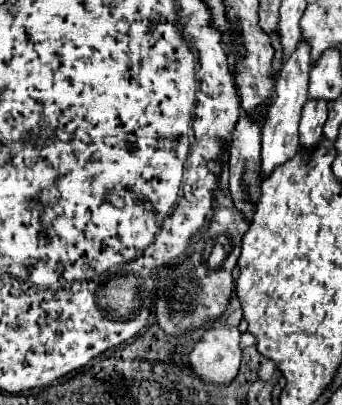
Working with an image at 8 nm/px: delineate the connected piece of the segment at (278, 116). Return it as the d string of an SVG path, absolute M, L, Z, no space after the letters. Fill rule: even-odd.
M300 41L292 57L284 63L284 67L278 73L276 81L276 101L268 109L266 123L262 125L262 175L268 175L274 171L276 165L286 163L296 155L300 149L298 141L298 123L300 123L300 113L302 107L308 99L308 73L312 69L312 59L310 59L310 49L308 41Z

